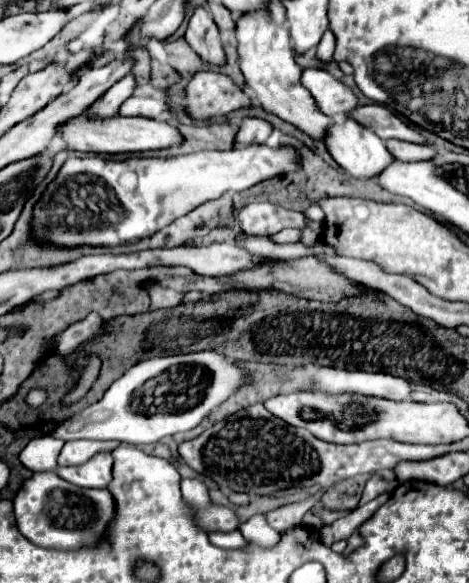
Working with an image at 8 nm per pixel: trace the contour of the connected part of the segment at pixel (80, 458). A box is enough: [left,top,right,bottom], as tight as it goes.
[59,440,119,466]

